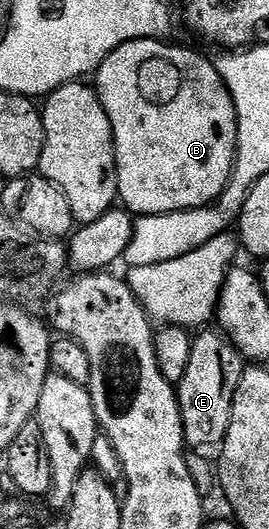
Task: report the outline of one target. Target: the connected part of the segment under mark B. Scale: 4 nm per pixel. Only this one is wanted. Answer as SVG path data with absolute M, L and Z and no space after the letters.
M138 38L127 42L122 50L114 50L93 75L93 89L98 94L105 112L109 116L109 124L113 128L113 136L115 137L115 163L119 177L118 201L135 216L192 210L216 202L223 189L226 188L227 182L231 178L231 169L235 166L237 115L235 115L235 105L229 96L227 85L221 80L215 63L210 57L208 59L202 58L195 50L186 50L183 46L170 46L169 43L170 41L158 38Z

